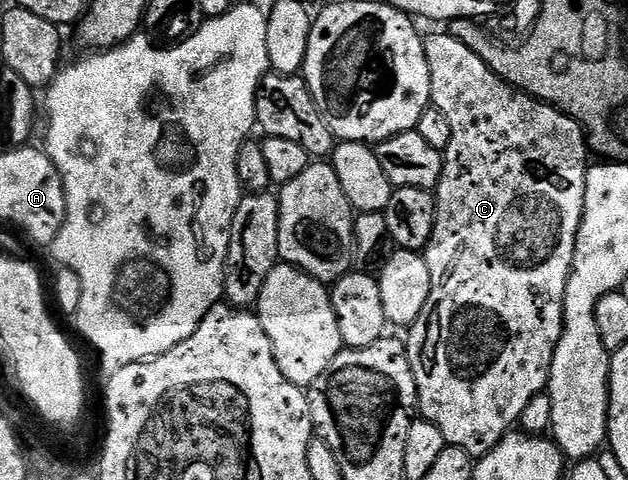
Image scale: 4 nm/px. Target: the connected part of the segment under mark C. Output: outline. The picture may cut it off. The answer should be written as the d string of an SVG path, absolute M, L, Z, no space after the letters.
M450 33L431 36L428 34L424 38L423 48L431 70L431 101L434 107L441 109L449 117L451 144L445 152L441 181L435 195L433 233L425 248L431 288L425 309L406 332L407 356L413 369L413 377L417 381L418 414L437 425L437 429L441 429L441 437L445 437L447 446L465 449L465 453L472 457L482 457L491 452L514 428L511 426L526 413L527 406L534 401L535 395L542 396L547 389L553 353L563 332L563 302L567 296L567 282L571 276L573 253L585 205L585 177L589 166L587 132L577 120L565 112L558 111L556 107L542 103L539 99L531 98L518 87L497 77L497 73L493 73L493 69L489 69L489 65L485 65L485 61L477 57L473 49L454 39Z

